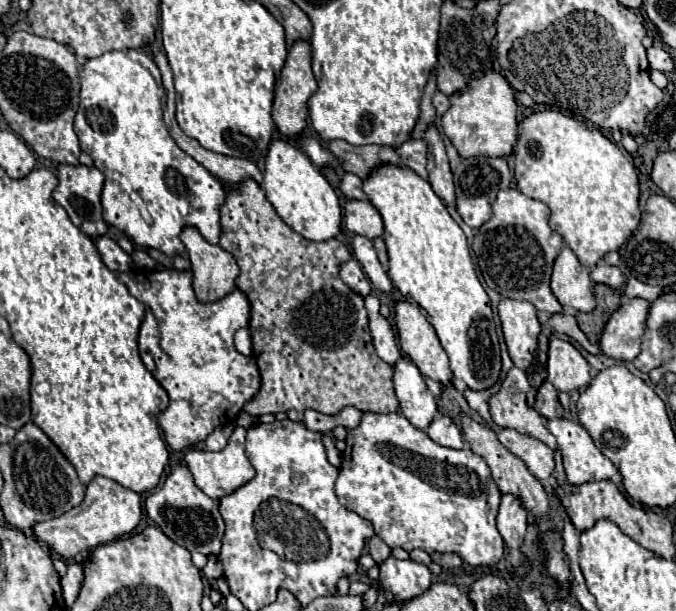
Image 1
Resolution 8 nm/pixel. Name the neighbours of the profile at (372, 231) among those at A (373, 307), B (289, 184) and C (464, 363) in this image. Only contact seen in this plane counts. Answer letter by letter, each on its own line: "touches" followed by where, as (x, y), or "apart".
A: apart
B: touches (342, 214)
C: touches (379, 213)

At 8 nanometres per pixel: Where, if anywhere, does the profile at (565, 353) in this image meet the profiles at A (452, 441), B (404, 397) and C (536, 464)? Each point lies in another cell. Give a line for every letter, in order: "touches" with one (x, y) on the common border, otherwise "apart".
A: apart
B: apart
C: apart

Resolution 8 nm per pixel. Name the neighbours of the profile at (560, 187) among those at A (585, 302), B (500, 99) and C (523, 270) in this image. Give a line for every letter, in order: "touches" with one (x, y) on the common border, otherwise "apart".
A: touches (575, 255)
B: touches (517, 138)
C: touches (548, 215)

